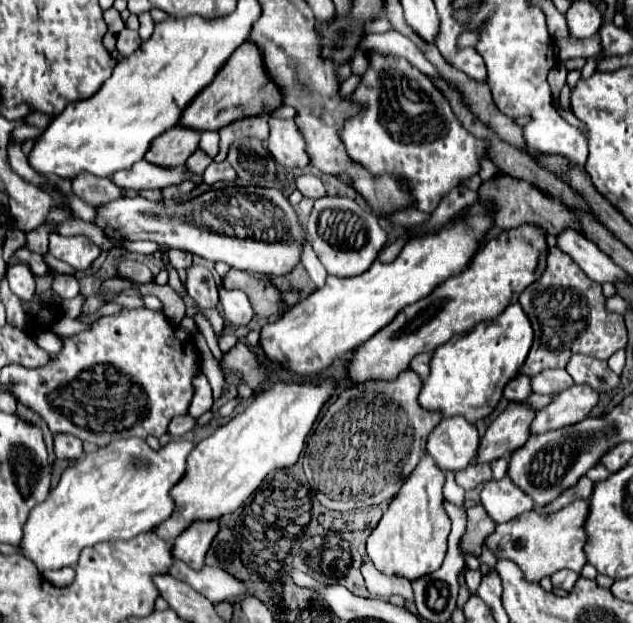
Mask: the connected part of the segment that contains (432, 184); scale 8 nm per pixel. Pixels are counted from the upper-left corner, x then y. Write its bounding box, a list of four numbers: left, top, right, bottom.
[341,54,487,212]

